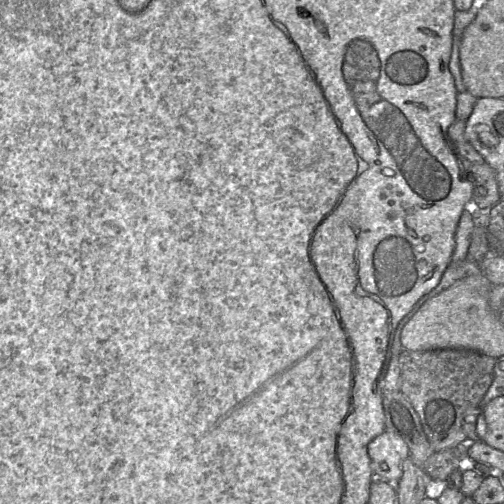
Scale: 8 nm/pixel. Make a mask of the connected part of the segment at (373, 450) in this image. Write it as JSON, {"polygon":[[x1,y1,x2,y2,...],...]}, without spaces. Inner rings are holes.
{"polygon":[[385,430,368,444,368,455,371,458,371,469,377,478,395,487,410,451,398,434]]}

